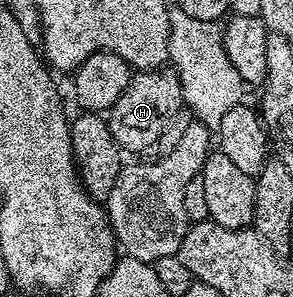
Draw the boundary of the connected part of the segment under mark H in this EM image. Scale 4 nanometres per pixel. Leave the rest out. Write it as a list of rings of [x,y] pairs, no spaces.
[[[173,68],[135,72],[128,87],[124,87],[124,95],[120,95],[120,99],[116,99],[116,103],[108,111],[112,139],[118,144],[119,150],[139,155],[144,147],[157,141],[164,127],[168,126],[169,119],[183,109],[181,80]]]

